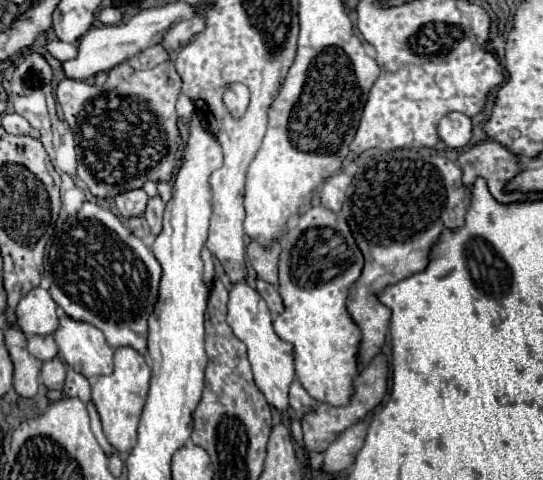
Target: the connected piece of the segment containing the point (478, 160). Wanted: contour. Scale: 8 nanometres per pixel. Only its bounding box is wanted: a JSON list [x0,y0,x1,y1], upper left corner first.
[457,140,525,204]

